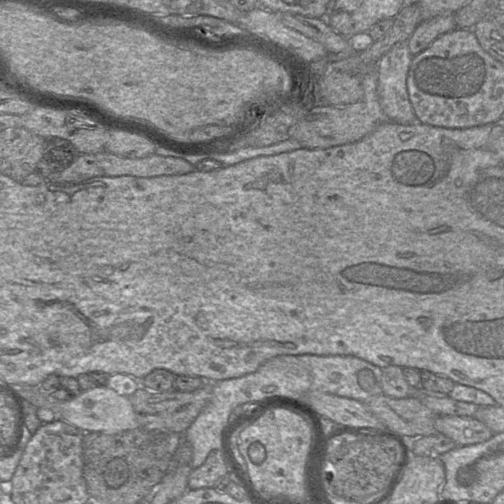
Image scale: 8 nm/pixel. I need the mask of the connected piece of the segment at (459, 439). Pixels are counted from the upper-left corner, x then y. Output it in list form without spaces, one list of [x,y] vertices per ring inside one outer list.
[[[437,415],[435,428],[457,446],[473,445],[489,440],[494,432],[481,421],[468,416]]]

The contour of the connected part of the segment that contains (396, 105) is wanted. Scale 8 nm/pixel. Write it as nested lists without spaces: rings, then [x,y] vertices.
[[[407,42],[395,44],[377,64],[377,93],[384,114],[403,125],[421,123],[416,118],[407,91],[407,75],[413,55]]]

